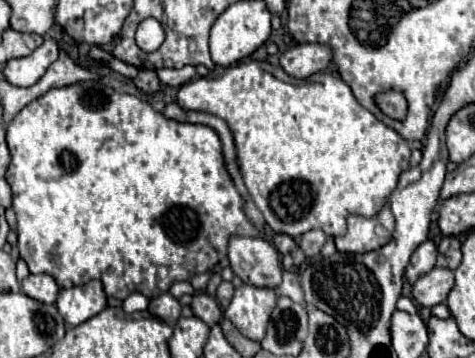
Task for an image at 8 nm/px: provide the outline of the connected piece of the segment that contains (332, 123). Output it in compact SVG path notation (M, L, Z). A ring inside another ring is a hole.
M245 61L227 67L217 79L199 77L181 85L177 105L185 111L205 111L227 121L237 149L239 171L253 203L273 231L291 237L299 237L311 229L321 229L325 235L337 237L347 229L347 215L375 217L387 205L399 175L409 169L409 143L361 107L351 87L331 73L321 71L297 81L283 73L281 67L265 61Z

